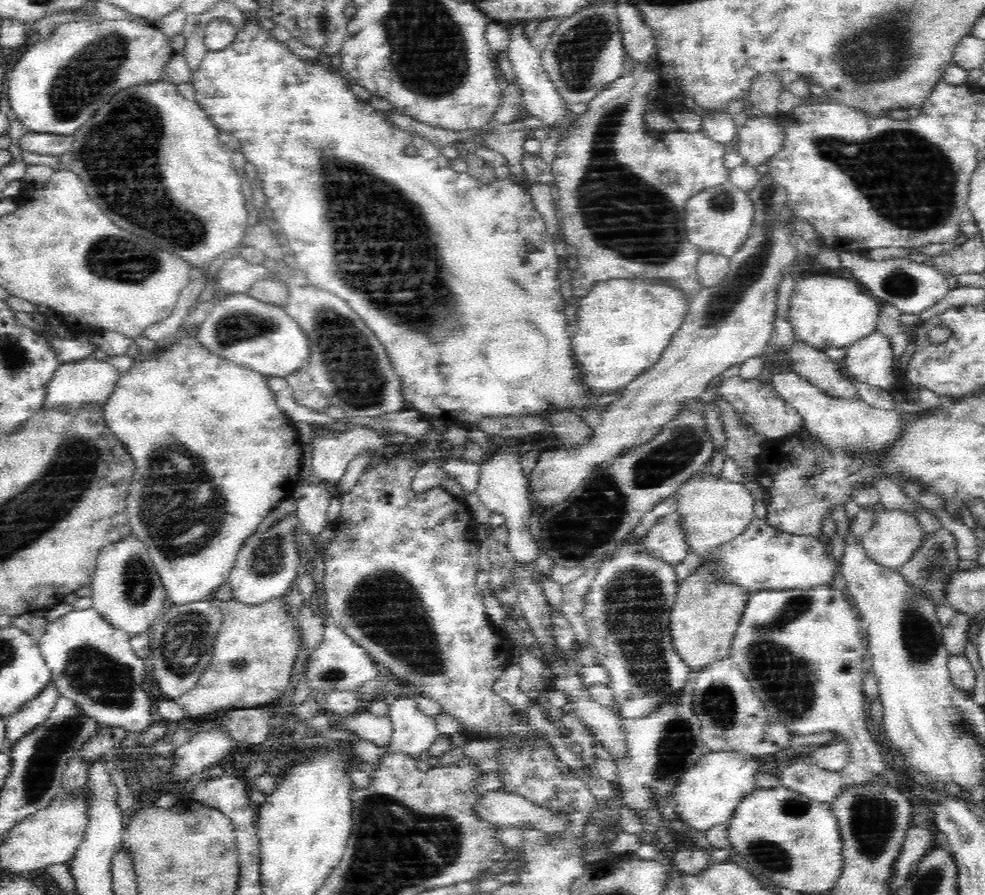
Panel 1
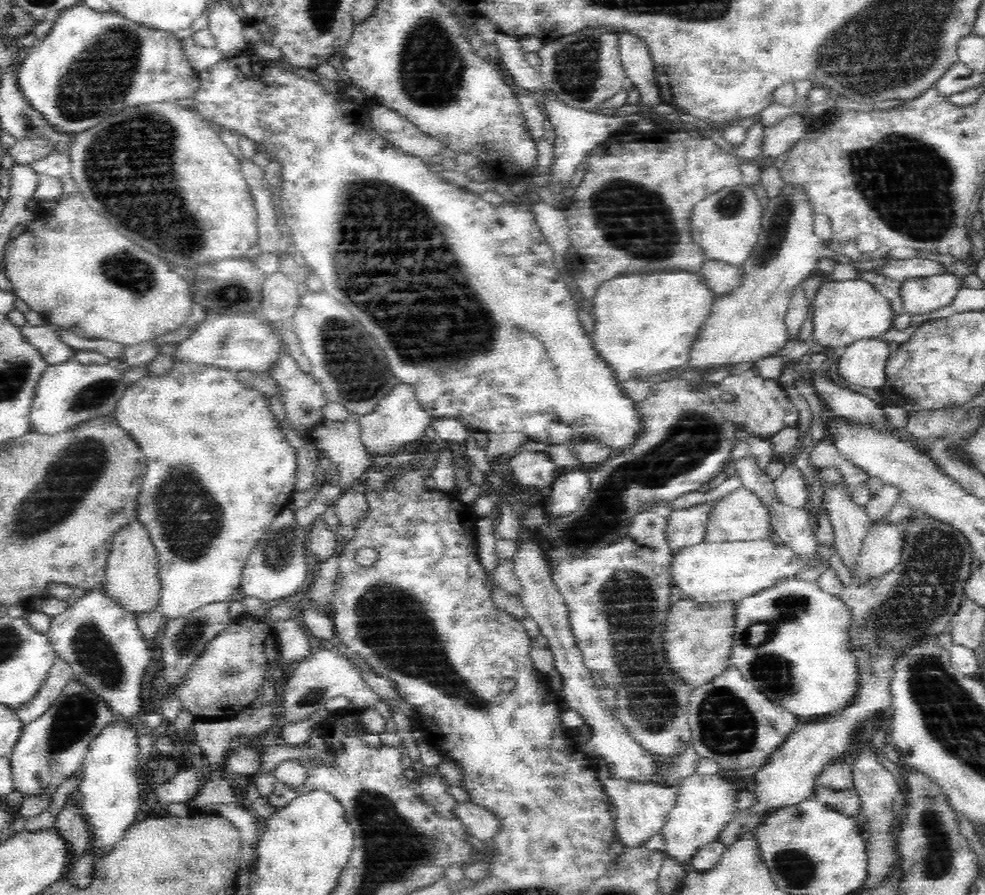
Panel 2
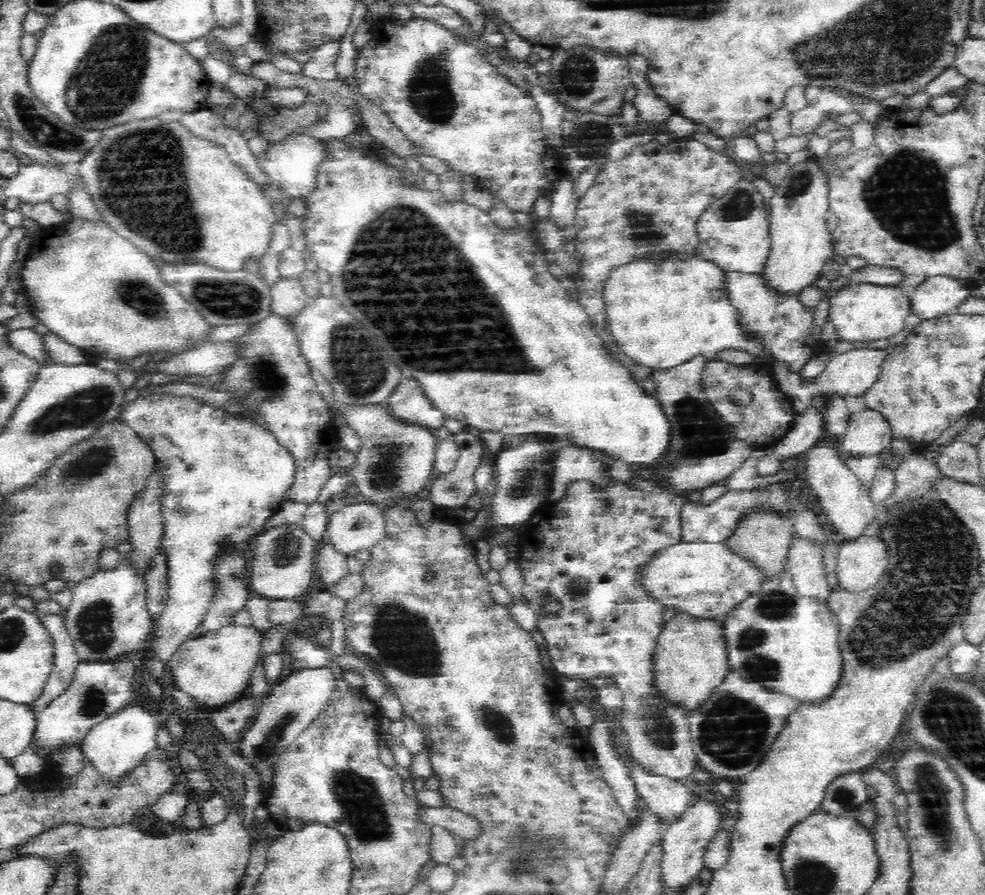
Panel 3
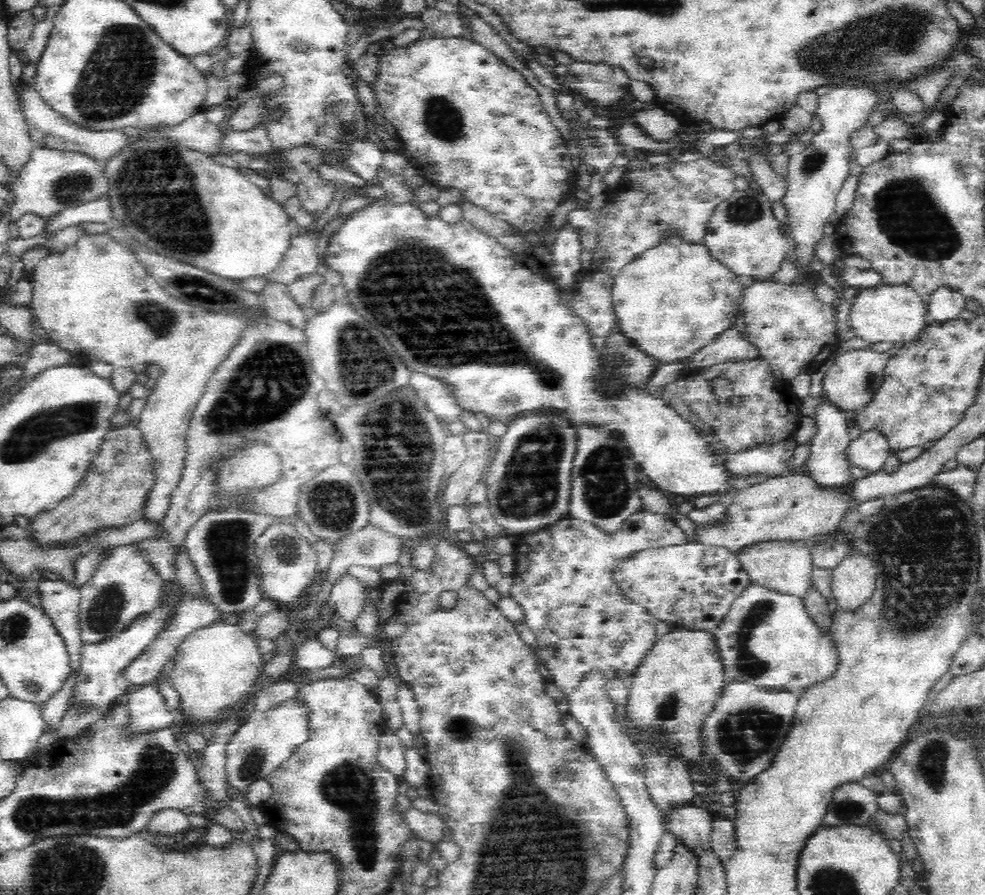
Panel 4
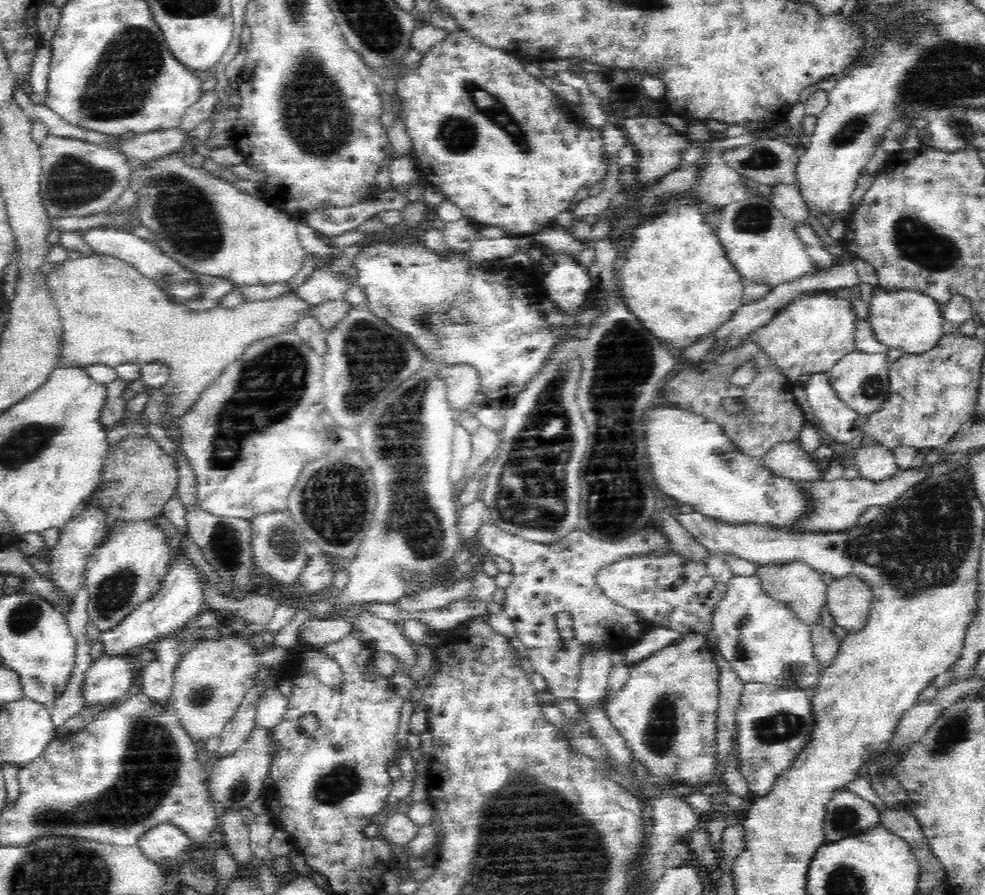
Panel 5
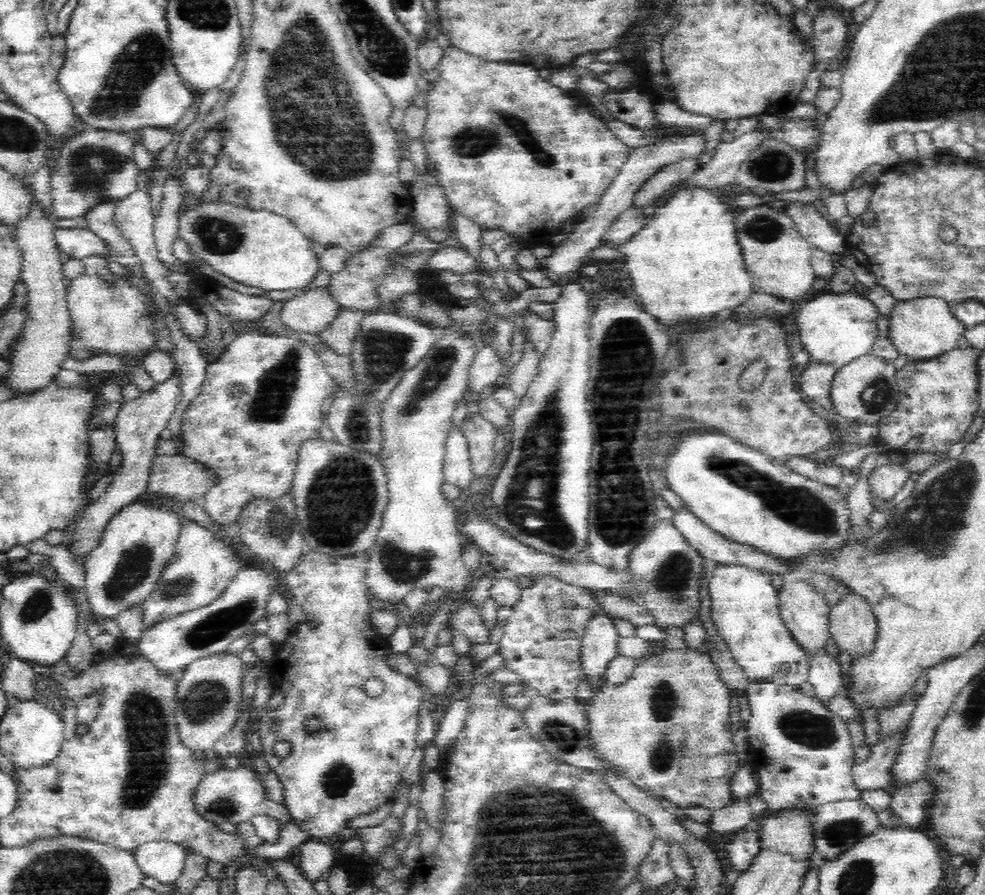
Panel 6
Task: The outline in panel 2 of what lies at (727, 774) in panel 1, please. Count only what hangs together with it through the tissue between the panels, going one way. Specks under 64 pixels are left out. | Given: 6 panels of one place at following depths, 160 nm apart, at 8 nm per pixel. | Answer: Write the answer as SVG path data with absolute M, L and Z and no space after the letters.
M722 771L717 774L694 774L684 778L678 789L676 806L668 813L660 832L665 841L665 854L680 862L680 865L689 864L691 856L699 846L718 840L724 826L736 820L739 814L736 790L736 780L723 776Z

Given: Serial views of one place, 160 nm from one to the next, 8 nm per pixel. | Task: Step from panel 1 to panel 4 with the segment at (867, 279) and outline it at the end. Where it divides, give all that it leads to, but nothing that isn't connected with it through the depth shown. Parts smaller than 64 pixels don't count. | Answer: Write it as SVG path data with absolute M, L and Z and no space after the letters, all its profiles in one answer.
M940 286L928 296L926 303L926 323L946 322L959 318L966 306L966 298L950 286Z

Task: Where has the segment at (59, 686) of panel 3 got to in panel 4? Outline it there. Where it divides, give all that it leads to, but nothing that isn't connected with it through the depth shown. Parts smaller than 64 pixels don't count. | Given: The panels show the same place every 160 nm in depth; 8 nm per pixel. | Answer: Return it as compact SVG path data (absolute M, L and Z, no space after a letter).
M55 576L38 582L41 608L51 618L56 632L63 638L69 670L76 672L81 662L83 642L79 633L80 591Z

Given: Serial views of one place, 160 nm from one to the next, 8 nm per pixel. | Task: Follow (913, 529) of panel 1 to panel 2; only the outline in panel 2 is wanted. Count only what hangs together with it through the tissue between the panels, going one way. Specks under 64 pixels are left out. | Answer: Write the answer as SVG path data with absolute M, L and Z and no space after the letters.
M880 521L874 523L865 535L862 552L860 552L860 561L858 562L858 570L852 572L853 576L870 573L878 578L880 575L890 572L896 568L902 560L902 553L904 552L904 545L907 544L907 532L898 524L892 524L888 521Z

